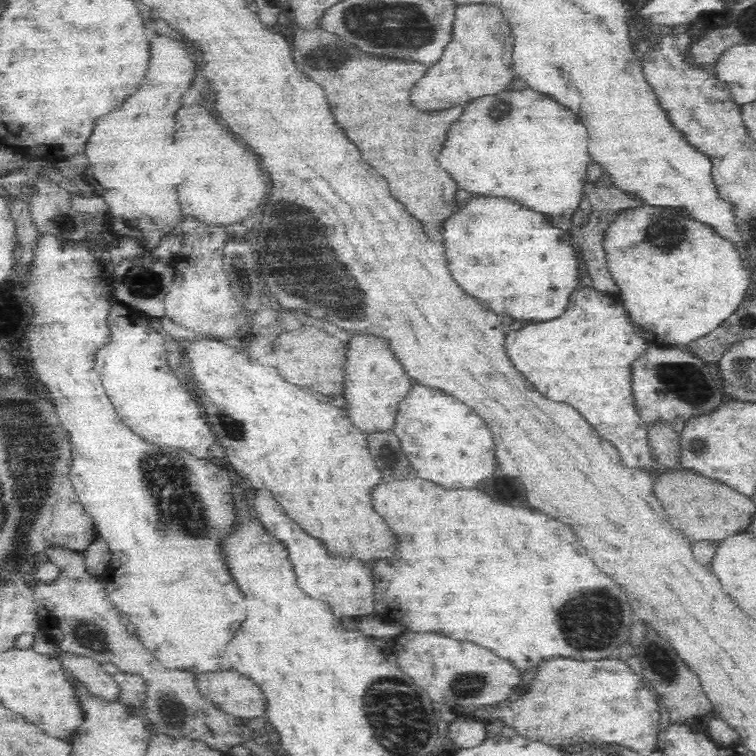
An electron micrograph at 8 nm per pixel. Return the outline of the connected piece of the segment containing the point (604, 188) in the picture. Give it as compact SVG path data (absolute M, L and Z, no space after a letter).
M592 162L588 166L588 184L586 184L586 192L582 192L582 204L578 204L578 212L574 212L574 228L570 228L570 236L574 240L574 244L578 246L578 252L582 254L582 268L586 268L588 276L594 282L596 290L604 290L604 292L618 292L618 286L614 284L614 280L610 278L608 270L606 270L605 250L603 249L603 238L606 229L610 224L614 223L617 212L626 204L646 204L642 198L636 198L628 192L624 192L621 188L610 182L610 176L606 172L602 172L602 168Z

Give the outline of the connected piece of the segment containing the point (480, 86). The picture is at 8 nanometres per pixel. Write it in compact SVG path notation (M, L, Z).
M464 4L454 12L452 40L446 46L438 64L434 64L422 80L412 88L410 102L414 108L430 112L452 108L454 104L464 104L480 96L496 94L506 90L506 84L512 82L512 32L510 24L504 20L502 12L496 6L488 4Z

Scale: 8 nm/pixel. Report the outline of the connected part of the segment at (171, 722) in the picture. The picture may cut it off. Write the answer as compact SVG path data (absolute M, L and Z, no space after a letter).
M50 546L50 548L46 548L46 550L44 550L44 554L48 556L48 562L54 562L54 564L56 564L56 566L60 568L60 574L58 574L58 578L56 578L54 582L48 582L48 584L46 584L46 582L36 581L36 584L34 584L33 588L33 604L35 605L35 610L37 611L37 615L40 622L39 630L44 631L46 637L48 637L52 643L55 643L57 645L56 648L64 650L64 652L71 652L76 656L86 656L96 659L101 664L111 662L120 671L130 671L131 673L138 673L142 675L142 677L146 679L146 693L148 693L148 696L146 696L145 704L141 707L142 711L144 712L144 715L146 715L146 717L148 717L148 719L150 719L150 721L152 722L151 728L152 730L154 730L153 732L164 733L170 735L170 737L172 738L192 738L192 740L202 740L202 742L208 743L212 748L224 750L224 753L230 752L232 746L236 746L236 744L242 744L242 740L256 738L254 733L255 730L249 728L248 726L245 727L245 733L242 734L242 736L244 737L240 736L240 734L238 734L238 731L242 729L241 719L235 717L234 715L228 717L227 714L218 709L214 705L214 703L201 696L200 691L195 686L194 672L190 672L190 670L184 670L181 668L166 668L166 666L160 663L156 656L152 655L152 652L150 652L150 650L146 650L146 648L144 648L144 644L142 644L142 642L138 640L135 634L128 634L128 630L126 630L126 620L124 616L122 616L122 614L118 612L118 608L116 608L116 606L114 606L114 604L112 604L112 602L110 602L110 600L108 599L108 592L106 592L104 583L102 583L102 580L99 579L99 576L94 575L92 572L89 572L83 551L70 550L70 548L66 548L66 546Z

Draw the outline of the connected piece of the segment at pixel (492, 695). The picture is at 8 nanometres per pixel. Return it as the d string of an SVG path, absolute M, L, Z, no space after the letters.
M408 632L404 638L404 650L398 658L398 664L404 672L408 672L420 688L424 688L432 702L446 704L450 708L476 708L490 702L500 702L519 688L520 674L510 662L494 656L490 650L472 644L458 642L440 634L426 632Z

